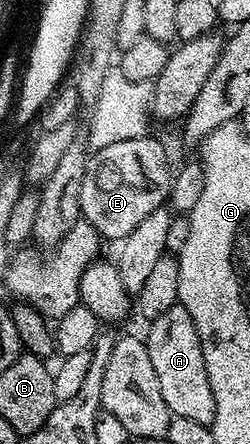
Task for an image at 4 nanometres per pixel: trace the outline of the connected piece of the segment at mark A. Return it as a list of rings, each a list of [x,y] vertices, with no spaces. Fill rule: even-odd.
[[[182,306],[171,307],[162,317],[147,324],[146,342],[154,373],[162,389],[162,398],[172,416],[198,421],[198,425],[211,427],[214,421],[214,389],[210,389],[210,373],[206,373],[206,357],[202,357],[202,341],[198,329],[194,329],[194,317]]]

